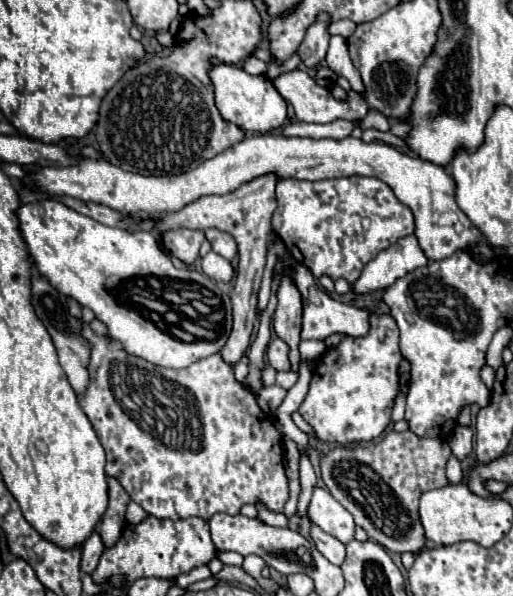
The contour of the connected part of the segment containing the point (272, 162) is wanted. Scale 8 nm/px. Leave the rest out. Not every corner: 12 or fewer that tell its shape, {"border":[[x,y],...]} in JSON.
{"border":[[245,137],[197,169],[23,165],[23,187],[175,213],[263,175],[385,181],[431,261],[483,235],[455,181],[385,143]]}

